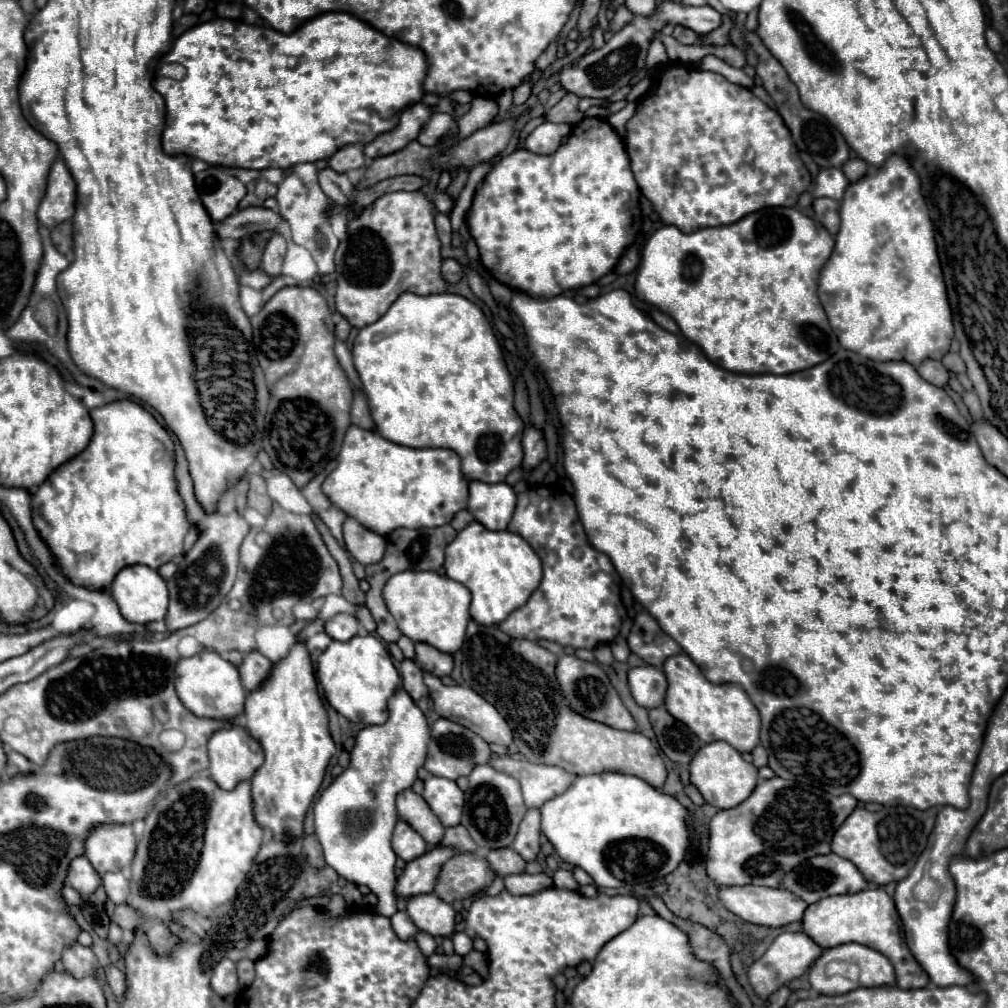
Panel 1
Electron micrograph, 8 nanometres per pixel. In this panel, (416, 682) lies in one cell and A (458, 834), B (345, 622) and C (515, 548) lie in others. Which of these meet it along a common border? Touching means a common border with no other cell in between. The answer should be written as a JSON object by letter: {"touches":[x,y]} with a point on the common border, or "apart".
{"A":"apart","B":"apart","C":"apart"}

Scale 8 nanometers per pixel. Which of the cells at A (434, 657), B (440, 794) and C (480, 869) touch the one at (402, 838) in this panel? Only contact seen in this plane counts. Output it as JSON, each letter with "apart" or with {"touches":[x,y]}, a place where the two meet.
{"A":"apart","B":"apart","C":"apart"}

